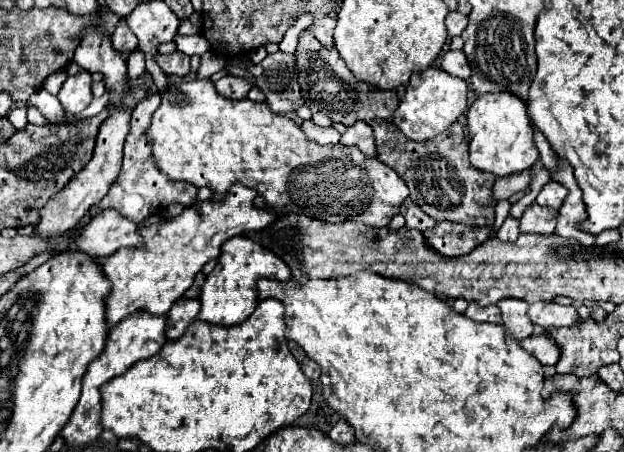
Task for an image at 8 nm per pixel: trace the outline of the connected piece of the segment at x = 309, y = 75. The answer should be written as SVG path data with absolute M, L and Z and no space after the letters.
M303 31L299 37L299 45L295 51L297 65L299 65L299 77L303 85L303 97L307 101L307 107L313 113L327 113L335 123L353 125L355 121L373 123L375 119L393 121L393 115L399 107L397 93L375 93L375 89L367 89L361 81L355 81L355 75L347 69L345 61L335 49L325 49L313 33Z

